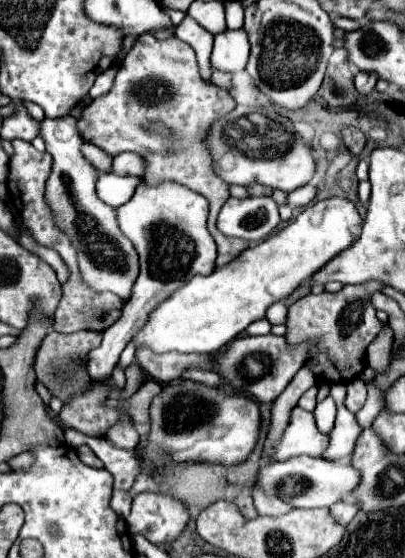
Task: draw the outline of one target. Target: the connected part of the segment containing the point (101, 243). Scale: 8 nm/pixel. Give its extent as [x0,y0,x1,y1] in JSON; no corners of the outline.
[41,115,139,299]

